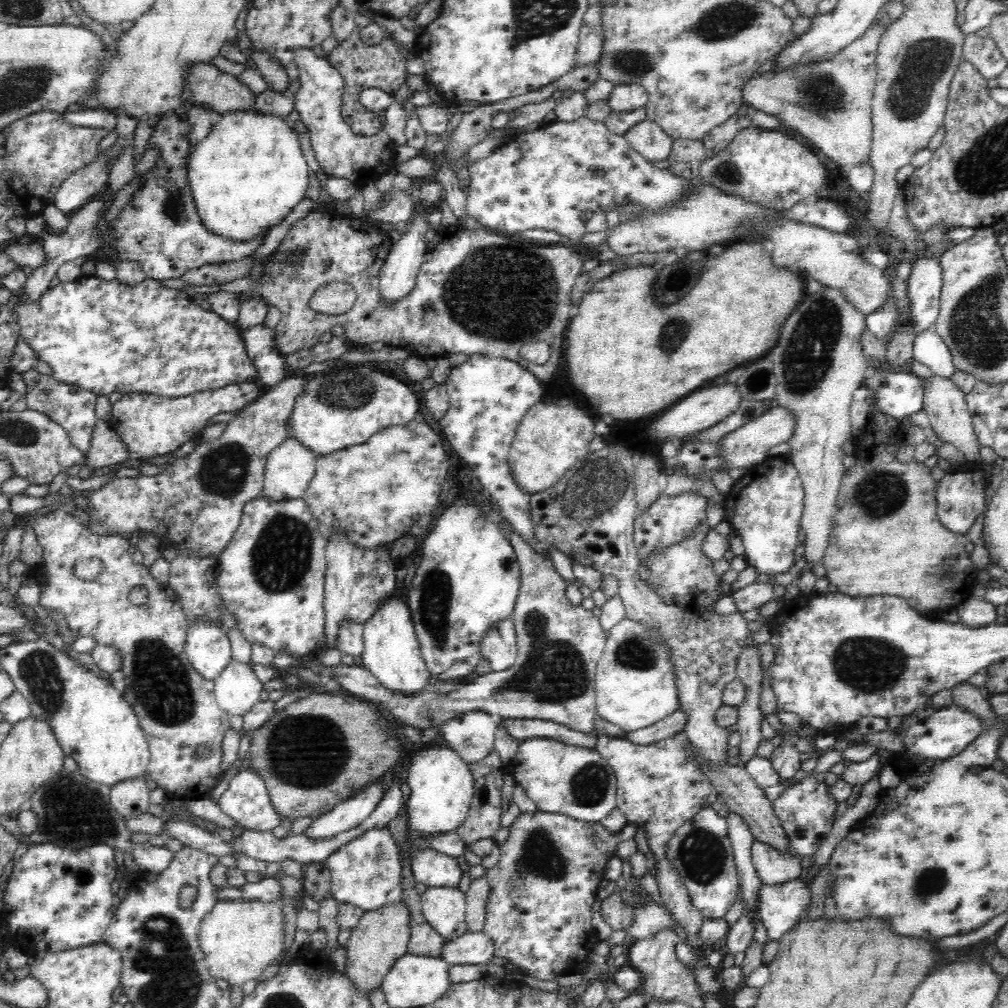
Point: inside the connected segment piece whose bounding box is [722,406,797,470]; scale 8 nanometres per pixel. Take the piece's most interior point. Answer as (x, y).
(746, 447)

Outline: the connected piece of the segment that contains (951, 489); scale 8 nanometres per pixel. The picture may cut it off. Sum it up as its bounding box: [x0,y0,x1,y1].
[936,462,992,536]

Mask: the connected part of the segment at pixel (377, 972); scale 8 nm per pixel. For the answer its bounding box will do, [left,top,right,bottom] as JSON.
[345,901,411,995]

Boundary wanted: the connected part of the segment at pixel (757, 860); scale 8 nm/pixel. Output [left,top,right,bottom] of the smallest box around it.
[751,840,802,886]

